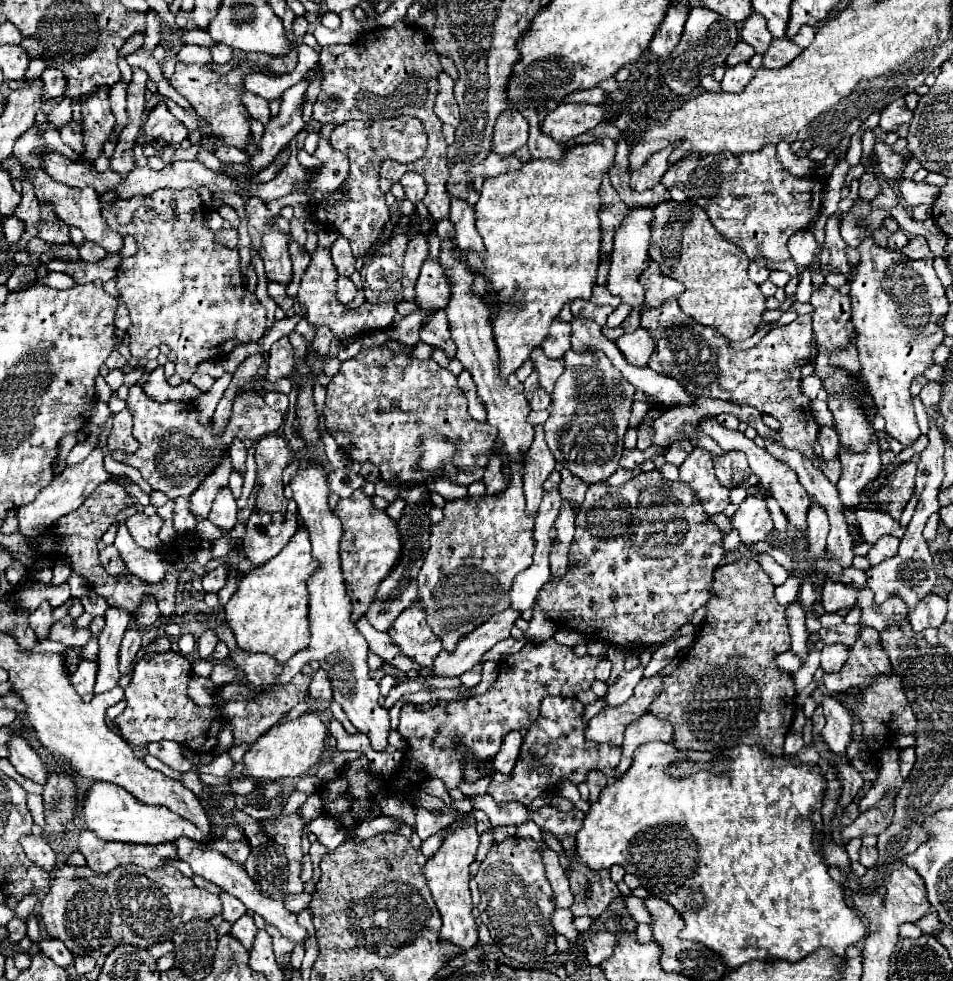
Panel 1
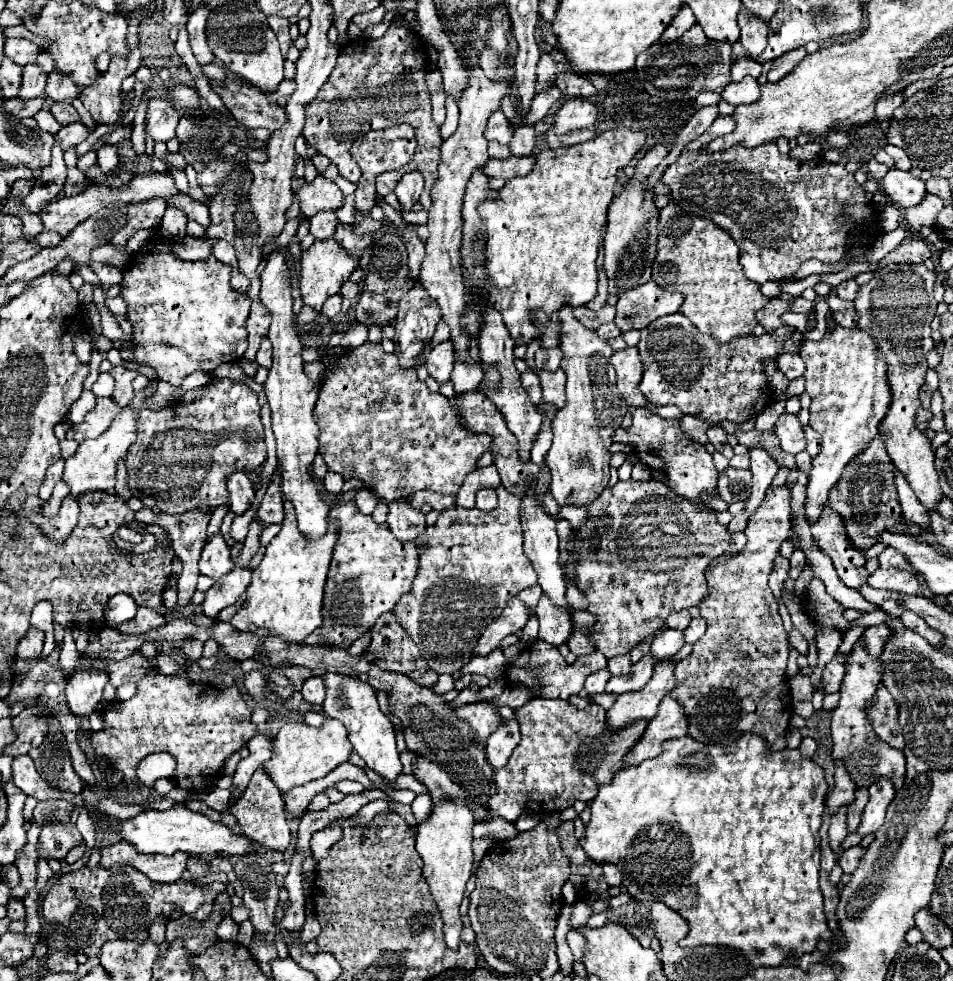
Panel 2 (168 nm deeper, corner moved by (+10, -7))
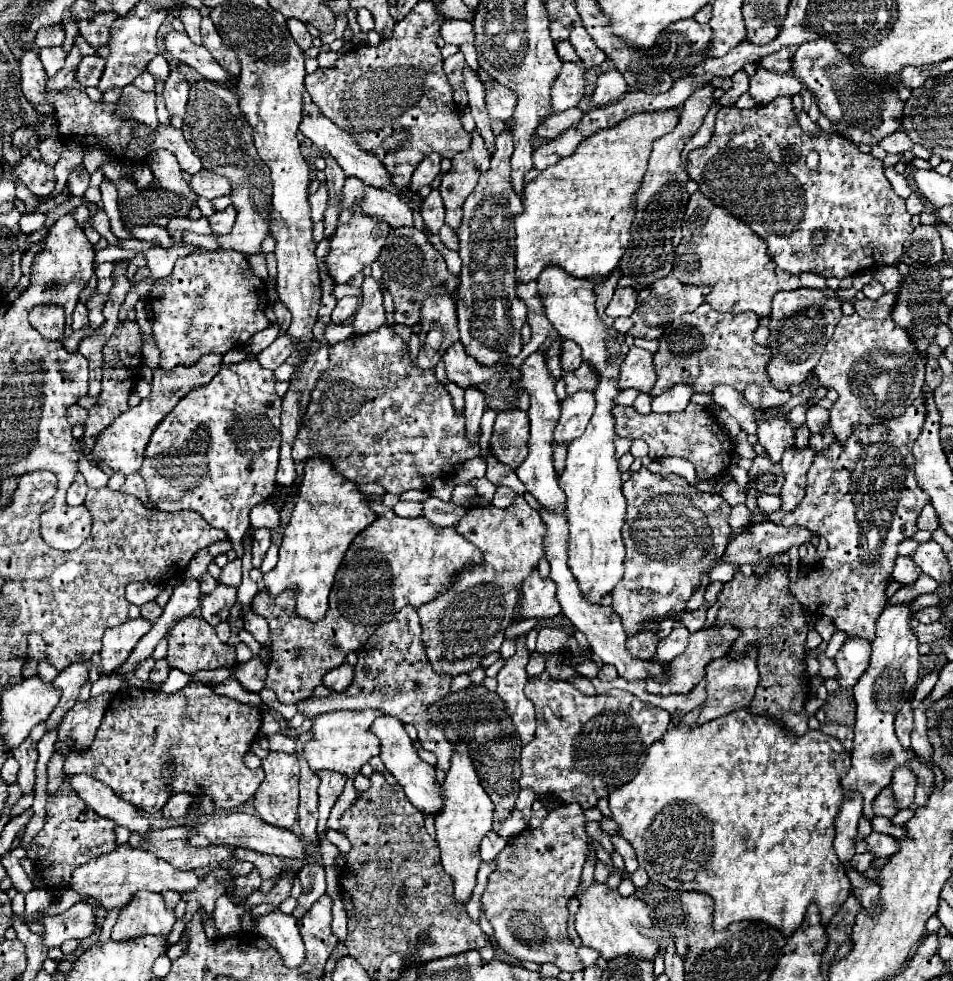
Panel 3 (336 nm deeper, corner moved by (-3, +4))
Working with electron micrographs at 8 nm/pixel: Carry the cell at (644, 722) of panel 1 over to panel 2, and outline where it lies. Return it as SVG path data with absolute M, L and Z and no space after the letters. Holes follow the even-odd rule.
M664 696L664 700L658 706L658 714L648 722L648 728L644 730L644 736L624 754L624 766L636 766L644 762L646 758L652 758L660 752L660 746L664 740L670 738L682 738L686 736L688 724L682 706L670 698Z

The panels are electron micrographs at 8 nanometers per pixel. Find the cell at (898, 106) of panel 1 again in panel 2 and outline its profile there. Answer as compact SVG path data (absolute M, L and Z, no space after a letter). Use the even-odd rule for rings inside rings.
M894 94L894 96L882 98L882 100L876 104L876 118L878 118L878 122L890 120L890 118L892 118L892 112L894 112L902 102L904 102L902 94Z

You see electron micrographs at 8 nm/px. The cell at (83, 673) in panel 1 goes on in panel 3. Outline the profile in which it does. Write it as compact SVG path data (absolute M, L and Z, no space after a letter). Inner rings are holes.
M137 617L137 619L127 619L125 623L111 627L103 635L103 649L101 649L101 665L103 673L109 675L117 667L121 667L129 653L133 651L133 645L151 629L151 621Z

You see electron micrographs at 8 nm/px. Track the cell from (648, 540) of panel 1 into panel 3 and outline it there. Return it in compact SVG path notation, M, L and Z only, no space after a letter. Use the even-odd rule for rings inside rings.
M641 467L637 473L631 473L631 479L623 485L623 493L627 499L627 519L623 529L623 541L627 547L625 577L617 583L611 595L613 611L625 623L627 637L633 637L647 621L661 621L685 611L689 597L699 587L703 569L711 561L721 561L733 531L727 523L731 505L719 493L703 493L679 475L661 477Z

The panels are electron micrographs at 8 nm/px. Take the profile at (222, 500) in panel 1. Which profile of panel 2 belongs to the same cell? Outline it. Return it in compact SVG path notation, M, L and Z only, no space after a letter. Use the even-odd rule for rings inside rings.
M222 532L208 536L202 548L202 558L200 558L200 572L204 576L210 576L214 580L220 580L220 576L228 574L234 568L230 560L230 548L222 536Z

